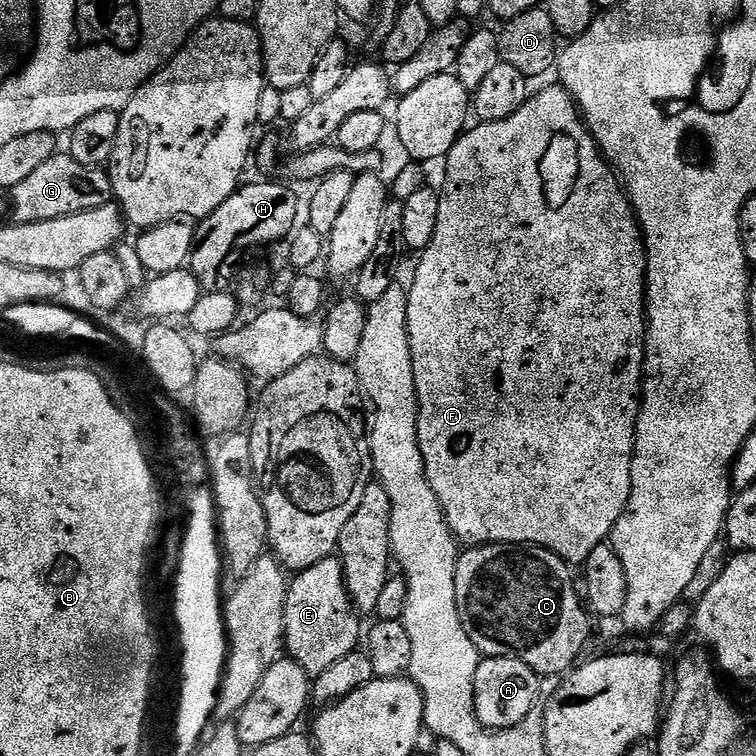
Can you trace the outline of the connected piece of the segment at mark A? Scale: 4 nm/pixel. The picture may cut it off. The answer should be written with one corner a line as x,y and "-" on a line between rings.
490,656
481,659
478,670
474,674
474,710
478,722
484,728
499,730
516,728
530,714
530,710
538,707
542,696
542,680
526,662
513,656

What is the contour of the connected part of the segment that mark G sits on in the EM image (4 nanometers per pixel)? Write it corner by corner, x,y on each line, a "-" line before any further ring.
57,154
38,166
26,182
11,189
10,196
10,215
15,223
50,222
50,218
66,218
109,203
113,199
112,181
103,167
82,166
71,154

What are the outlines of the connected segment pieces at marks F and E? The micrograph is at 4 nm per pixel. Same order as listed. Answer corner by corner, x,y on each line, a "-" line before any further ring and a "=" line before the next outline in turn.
555,86
555,87
556,87
556,88
544,88
544,89
542,89
542,90
541,90
541,92
540,92
540,93
538,93
538,94
537,94
537,96
536,96
536,93
535,93
535,94
532,94
532,95
529,95
529,97
528,97
528,100
527,100
527,101
526,101
526,102
525,102
525,103
524,103
524,105
523,105
523,106
522,106
522,110
518,110
518,111
517,111
517,112
515,112
515,113
514,113
514,114
510,114
510,118
506,118
506,119
505,119
505,120
503,120
503,121
502,121
502,122
490,122
490,123
489,123
489,124
481,124
481,123
477,123
477,124
476,124
476,125
475,125
475,127
476,127
476,128
472,128
472,127
469,127
469,128
468,128
468,129
467,129
467,131
465,131
465,132
464,132
464,133
463,133
463,135
461,135
461,137
460,137
460,139
459,139
459,140
457,140
457,141
456,141
456,145
455,145
455,146
453,146
453,147
452,147
452,148
451,148
451,149
450,149
450,150
449,150
449,151
448,151
448,154
447,154
447,157
446,157
446,165
447,165
447,164
448,164
448,169
446,169
446,170
445,170
445,172
444,172
444,188
443,188
443,187
442,187
442,191
441,191
441,192
440,192
440,205
439,205
439,206
438,206
438,226
437,226
437,227
436,227
436,229
435,229
435,230
434,230
434,238
433,238
433,239
432,239
432,241
431,241
431,242
430,242
430,246
429,246
429,247
428,247
428,248
426,248
426,249
424,249
424,251
423,251
423,252
421,252
421,253
419,253
419,256
418,256
418,260
420,260
420,265
418,265
418,266
417,266
417,268
416,268
416,277
414,277
414,278
413,278
413,280
412,280
412,285
410,285
410,286
409,286
409,288
408,288
408,289
406,289
406,295
407,295
407,298
408,298
408,337
409,337
409,338
410,338
410,354
411,354
411,355
412,355
412,365
413,365
413,366
414,366
414,386
415,386
415,387
416,387
416,401
417,401
417,402
418,402
418,446
419,446
419,447
420,447
420,449
421,449
421,450
422,450
422,462
423,462
423,463
424,463
424,469
425,469
425,470
426,470
426,478
427,478
427,479
428,479
428,481
429,481
429,482
430,482
430,486
431,486
431,487
432,487
432,489
433,489
433,490
434,490
434,494
435,494
435,495
436,495
436,497
437,497
437,498
438,498
438,502
439,502
439,503
440,503
440,505
441,505
441,506
442,506
442,510
443,510
443,511
444,511
444,517
445,517
445,518
446,518
446,522
447,522
447,523
448,523
448,525
449,525
449,526
450,526
450,530
451,530
451,531
452,531
452,534
453,534
453,536
455,536
455,537
456,537
456,539
457,539
457,541
459,541
459,543
460,543
460,544
461,544
461,545
464,545
464,546
479,546
479,545
481,545
481,544
522,544
522,545
525,545
525,546
535,546
535,547
538,547
538,548
545,548
545,549
546,549
546,550
550,550
550,551
551,551
551,552
553,552
553,553
554,553
554,554
558,554
558,555
559,555
559,556
560,556
560,557
562,557
562,559
563,559
563,560
564,560
564,563
565,563
565,564
567,564
567,565
569,565
569,566
582,566
582,565
584,565
584,563
586,563
586,562
587,562
587,561
588,561
588,559
589,559
589,558
590,558
590,554
594,554
594,550
598,550
598,546
599,546
599,545
600,545
600,544
602,544
602,543
605,543
605,541
607,541
607,540
608,540
608,539
609,539
609,537
611,537
611,535
612,535
612,531
613,531
613,530
614,530
614,526
615,526
615,525
616,525
616,523
617,523
617,522
618,522
618,518
622,518
622,514
623,514
623,513
624,513
624,511
625,511
625,510
626,510
626,506
627,506
627,505
628,505
628,499
629,499
629,498
630,498
630,490
631,490
631,489
632,489
632,451
633,451
633,450
634,450
634,446
635,446
635,445
636,445
636,423
637,423
637,422
638,422
638,418
639,418
639,417
640,417
640,401
641,401
641,399
642,399
642,389
643,389
643,386
644,386
644,335
645,335
645,334
646,334
646,330
647,330
647,329
648,329
648,322
647,322
647,319
646,319
646,301
645,301
645,298
644,298
644,290
645,290
645,287
646,287
646,281
647,281
647,279
648,279
648,249
647,249
647,248
645,248
645,246
644,246
644,238
643,238
643,235
642,235
642,233
641,233
641,231
640,231
640,223
638,223
638,221
637,221
637,220
636,220
636,213
635,213
635,212
633,212
633,211
632,211
632,201
631,201
631,199
630,199
630,197
629,197
629,195
628,195
628,193
627,193
627,191
625,191
625,189
624,189
624,188
623,188
623,187
622,187
622,181
621,181
621,179
620,179
620,177
619,177
619,175
617,175
617,173
616,173
616,172
615,172
615,171
614,171
614,169
613,169
613,167
612,167
612,165
611,165
611,164
609,164
609,163
608,163
608,161
607,161
607,160
605,160
605,159
604,159
604,156
603,156
603,154
601,154
601,152
600,152
600,148
599,148
599,147
598,147
598,146
597,146
597,145
596,145
596,139
594,139
594,138
593,138
593,137
592,137
592,134
591,134
591,132
589,132
589,130
588,130
588,126
587,126
587,124
585,124
585,123
584,123
584,118
583,118
583,116
581,116
581,114
580,114
580,109
579,109
579,108
577,108
577,107
576,107
576,101
575,101
575,100
573,100
573,99
572,99
572,95
570,95
570,93
569,93
569,92
567,92
567,91
566,91
566,90
565,90
565,89
564,89
564,87
562,87
562,86
=
335,555
328,556
322,562
310,566
306,570
295,573
291,577
286,598
286,610
284,611
284,642
286,652
291,659
302,666
302,670
308,672
309,677
315,678
322,674
329,666
334,666
338,658
346,658
346,654
357,651
362,640
362,628
360,632
360,620
352,600
348,596
348,587
344,581
344,566

